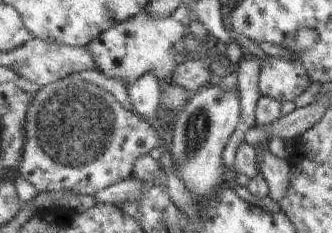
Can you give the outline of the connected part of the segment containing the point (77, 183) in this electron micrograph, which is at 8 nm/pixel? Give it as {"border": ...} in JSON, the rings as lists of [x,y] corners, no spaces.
{"border":[[[71,75],[57,83],[36,88],[32,99],[25,126],[27,141],[18,173],[30,181],[39,192],[70,191],[74,194],[94,196],[94,193],[102,189],[133,178],[136,159],[149,155],[148,153],[160,144],[156,129],[148,121],[124,109],[106,89],[96,89],[80,77]]]}

